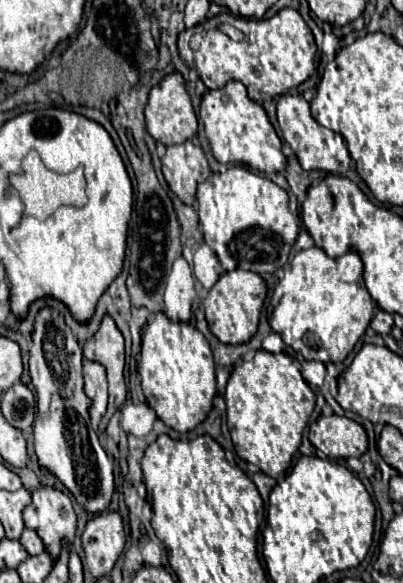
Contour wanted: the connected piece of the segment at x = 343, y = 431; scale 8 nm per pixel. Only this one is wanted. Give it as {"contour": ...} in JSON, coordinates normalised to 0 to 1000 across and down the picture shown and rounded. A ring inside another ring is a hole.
{"contour":[[[799,714],[769,727],[769,758],[814,786],[893,786],[913,768],[908,738],[859,714]]]}

